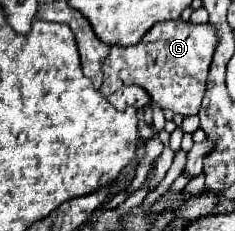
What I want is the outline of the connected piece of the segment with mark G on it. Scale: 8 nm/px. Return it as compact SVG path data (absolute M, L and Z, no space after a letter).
M165 21L153 25L137 45L127 49L111 49L109 59L103 65L101 93L105 97L119 91L123 85L143 87L161 109L171 109L181 115L197 115L205 85L207 69L211 65L219 35L215 25L193 25L189 21Z

